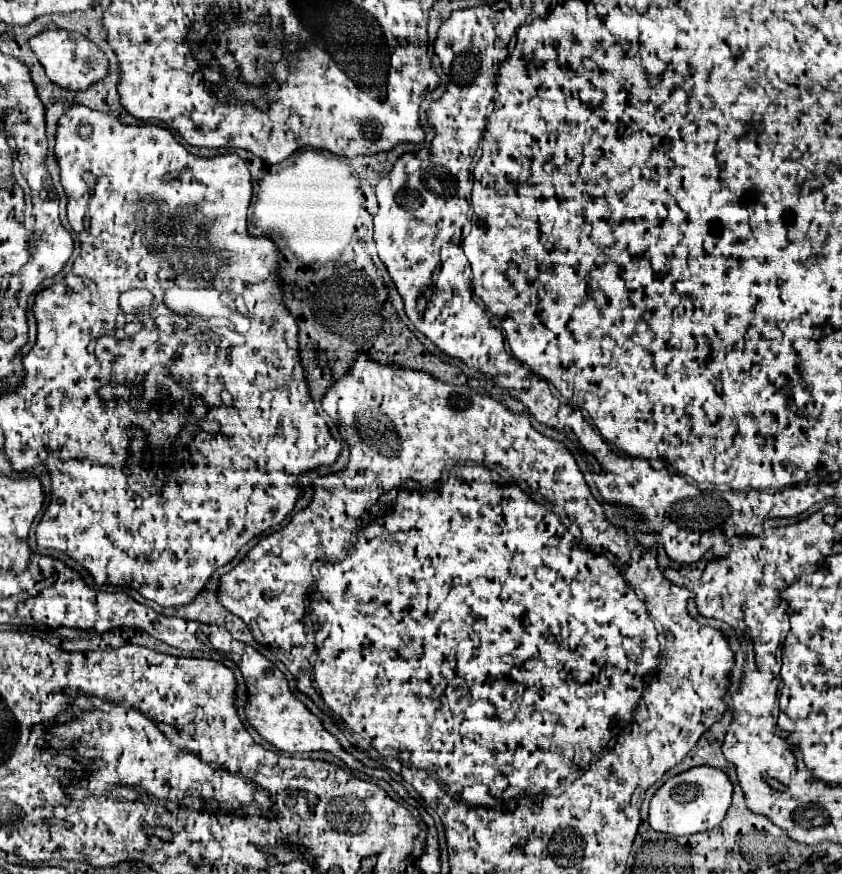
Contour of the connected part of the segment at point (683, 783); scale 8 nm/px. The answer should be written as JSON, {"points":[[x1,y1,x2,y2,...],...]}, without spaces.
{"points":[[693,767,679,775,669,777,657,793,651,797,649,805,649,825,655,831,669,835,691,835,717,827,731,805,733,785,729,777,715,767]]}

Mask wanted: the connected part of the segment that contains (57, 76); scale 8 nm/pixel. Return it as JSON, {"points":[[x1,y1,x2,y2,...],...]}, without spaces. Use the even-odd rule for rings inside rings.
{"points":[[63,29,43,31,29,41,29,47,35,53,35,57,39,59,39,63,43,65,47,77,61,89,81,91,81,89,87,89,91,83,101,81,107,75,109,61,105,57,105,53,95,43,91,43,83,37,77,37,71,31,63,31]]}

